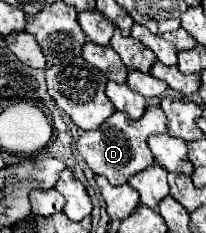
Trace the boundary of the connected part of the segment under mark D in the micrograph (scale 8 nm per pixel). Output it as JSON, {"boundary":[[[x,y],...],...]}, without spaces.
{"boundary":[[[150,105],[146,109],[146,113],[140,119],[130,119],[126,113],[116,111],[112,117],[108,117],[108,121],[104,121],[104,125],[100,125],[100,129],[94,131],[84,131],[78,139],[78,151],[84,157],[84,161],[90,165],[90,169],[96,175],[102,175],[108,179],[110,185],[122,185],[128,183],[128,179],[150,167],[154,163],[154,157],[148,149],[146,139],[150,135],[158,135],[166,131],[166,117],[162,113],[162,109],[158,105]]]}

